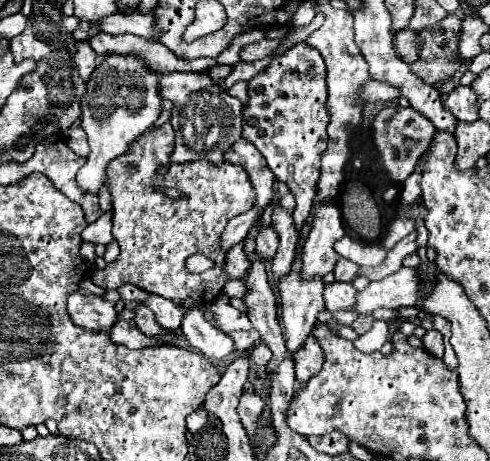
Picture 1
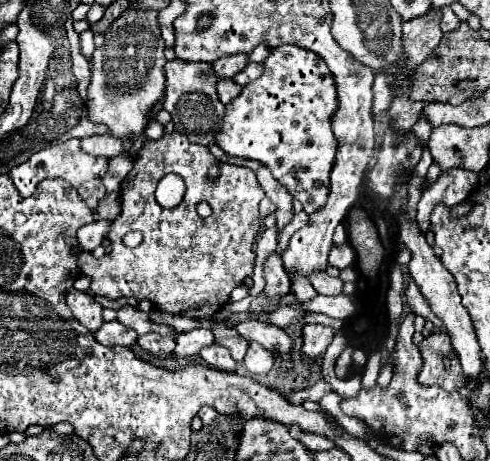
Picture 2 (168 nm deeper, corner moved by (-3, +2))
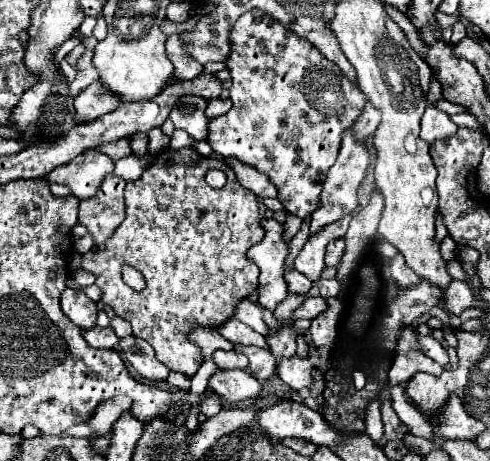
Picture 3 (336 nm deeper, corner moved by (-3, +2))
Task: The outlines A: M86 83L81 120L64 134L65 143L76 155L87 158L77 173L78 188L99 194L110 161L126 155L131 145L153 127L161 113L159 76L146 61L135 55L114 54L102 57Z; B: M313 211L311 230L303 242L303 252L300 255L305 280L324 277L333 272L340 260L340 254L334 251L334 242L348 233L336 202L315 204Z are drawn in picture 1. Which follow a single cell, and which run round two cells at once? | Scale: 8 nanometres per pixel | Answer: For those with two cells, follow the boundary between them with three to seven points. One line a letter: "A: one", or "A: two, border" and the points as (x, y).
A: two, border (77, 125), (86, 135), (89, 148), (88, 157)
B: one

